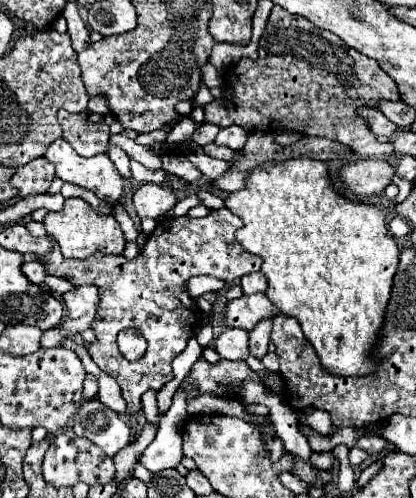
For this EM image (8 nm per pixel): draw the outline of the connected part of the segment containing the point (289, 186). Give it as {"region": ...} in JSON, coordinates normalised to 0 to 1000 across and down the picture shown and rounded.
{"region":[[[738,313],[724,317],[695,317],[695,321],[675,321],[675,325],[632,325],[627,333],[613,333],[613,341],[603,341],[594,349],[589,361],[589,378],[555,386],[541,398],[541,414],[555,418],[555,426],[565,426],[579,442],[584,442],[584,458],[570,462],[570,486],[603,510],[627,514],[632,518],[632,534],[627,546],[642,554],[642,598],[690,635],[704,635],[719,643],[733,679],[748,687],[748,695],[757,699],[772,731],[800,747],[800,751],[825,751],[825,755],[882,755],[892,747],[906,743],[897,719],[892,719],[892,703],[901,695],[911,659],[921,651],[921,631],[925,631],[925,614],[935,606],[940,594],[940,574],[945,574],[945,550],[954,546],[954,530],[959,530],[959,498],[954,486],[945,482],[940,466],[930,462],[925,450],[925,426],[911,422],[906,414],[892,410],[873,410],[873,406],[853,406],[853,402],[834,402],[829,394],[820,394],[791,357],[791,337],[781,325],[772,321],[752,321]]]}

